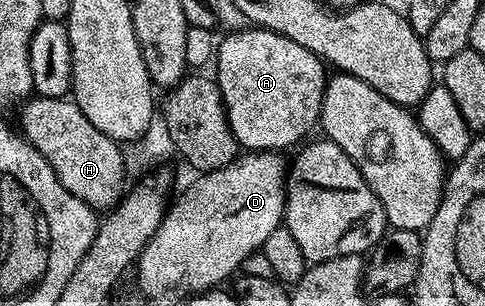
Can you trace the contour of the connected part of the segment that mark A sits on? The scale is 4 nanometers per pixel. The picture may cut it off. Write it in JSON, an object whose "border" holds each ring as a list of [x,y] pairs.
{"border":[[[258,27],[246,28],[240,33],[229,34],[224,41],[220,40],[213,61],[213,77],[219,83],[229,127],[235,140],[247,151],[270,153],[284,151],[290,145],[298,146],[308,136],[306,133],[319,125],[321,103],[329,76],[328,66],[316,53],[301,47],[301,43],[293,43],[293,39],[284,33]]]}

